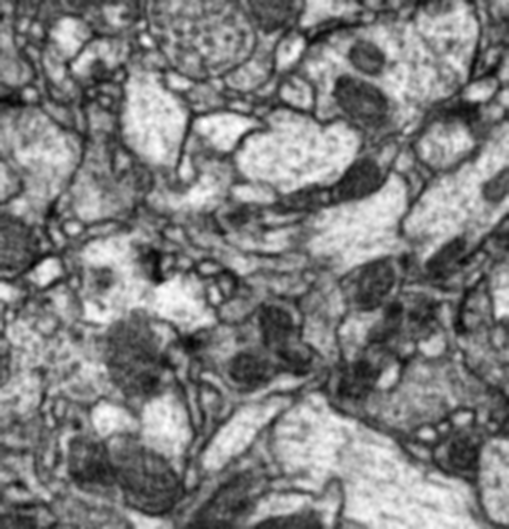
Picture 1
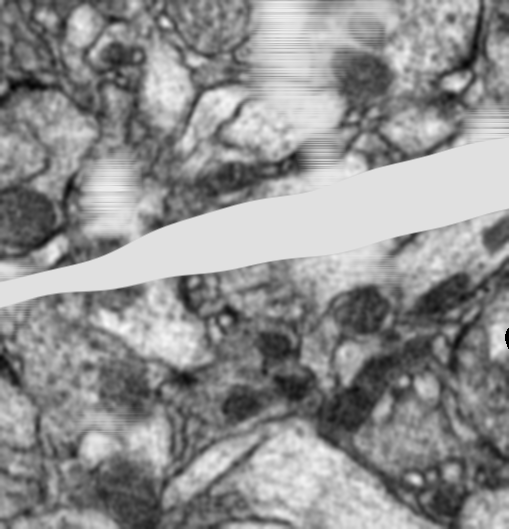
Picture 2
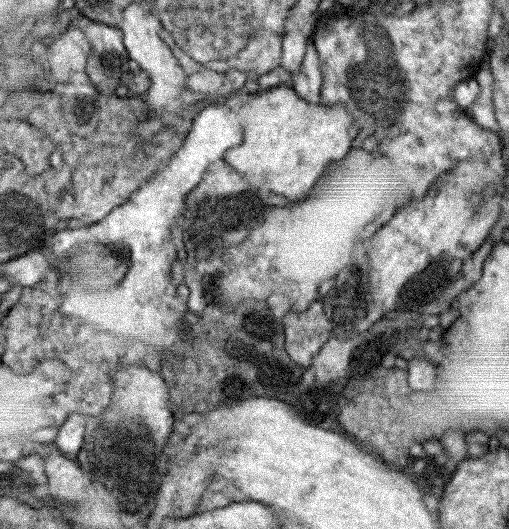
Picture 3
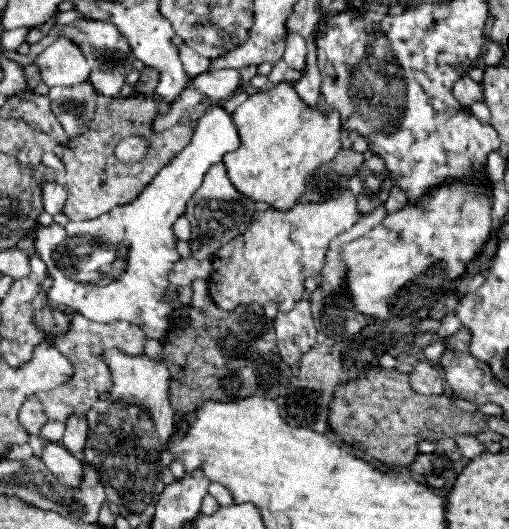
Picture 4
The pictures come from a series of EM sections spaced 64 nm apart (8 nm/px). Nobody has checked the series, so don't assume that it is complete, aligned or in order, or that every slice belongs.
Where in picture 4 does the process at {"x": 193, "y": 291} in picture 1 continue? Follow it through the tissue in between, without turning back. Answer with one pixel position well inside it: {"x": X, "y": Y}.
{"x": 137, "y": 250}

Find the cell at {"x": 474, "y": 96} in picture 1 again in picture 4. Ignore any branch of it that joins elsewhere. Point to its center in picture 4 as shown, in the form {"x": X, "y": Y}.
{"x": 468, "y": 91}

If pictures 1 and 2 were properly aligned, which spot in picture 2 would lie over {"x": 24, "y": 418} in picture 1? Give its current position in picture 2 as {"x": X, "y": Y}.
{"x": 22, "y": 445}

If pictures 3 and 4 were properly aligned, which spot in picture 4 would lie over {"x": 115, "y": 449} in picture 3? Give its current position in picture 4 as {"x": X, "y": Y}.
{"x": 120, "y": 448}

